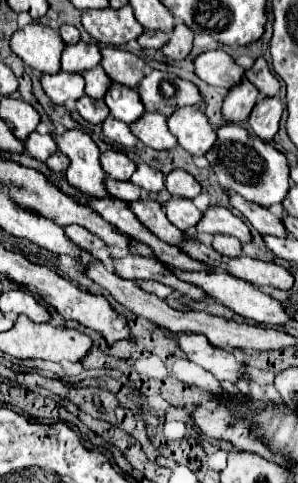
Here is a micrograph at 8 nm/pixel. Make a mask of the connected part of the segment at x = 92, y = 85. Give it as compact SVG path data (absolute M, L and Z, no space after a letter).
M102 66L88 70L86 74L82 74L86 80L86 94L92 96L94 100L102 100L106 96L106 92L110 90L112 80L108 78L108 74L102 70Z

